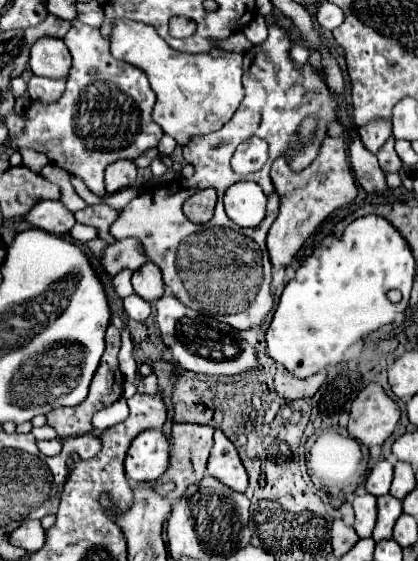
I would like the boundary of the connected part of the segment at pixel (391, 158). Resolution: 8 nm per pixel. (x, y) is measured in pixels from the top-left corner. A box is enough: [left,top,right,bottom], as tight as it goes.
[378,136,402,172]

